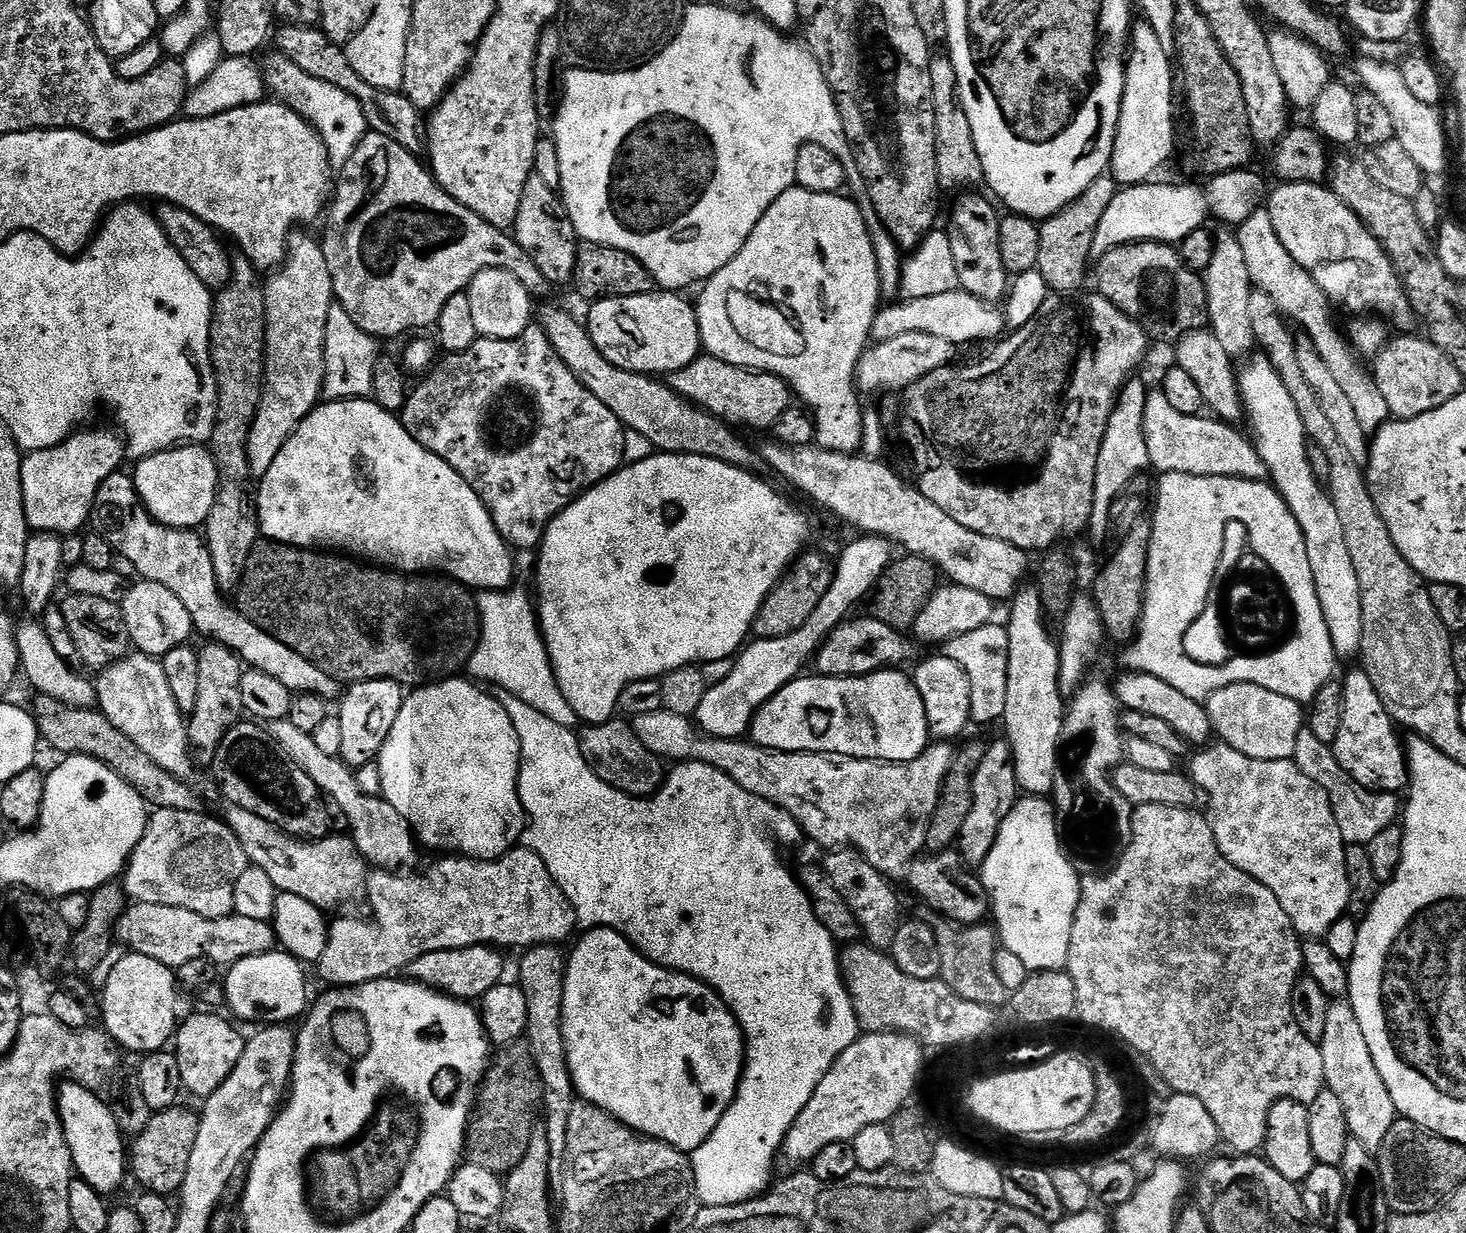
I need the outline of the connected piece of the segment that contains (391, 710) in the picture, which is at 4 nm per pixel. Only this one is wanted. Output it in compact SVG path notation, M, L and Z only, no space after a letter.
M363 680L360 684L351 685L339 697L338 715L342 726L342 750L339 757L349 768L357 770L379 757L394 722L398 722L398 714L405 699L405 689L393 680Z

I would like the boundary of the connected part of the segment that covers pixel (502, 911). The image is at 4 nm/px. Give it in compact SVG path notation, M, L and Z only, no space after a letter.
M517 846L511 852L507 852L505 856L499 856L497 860L474 860L465 858L459 854L448 854L440 860L437 864L432 864L428 868L428 873L425 876L404 876L408 874L397 874L392 870L376 870L368 876L368 895L366 897L367 903L372 903L372 920L332 920L328 929L328 941L326 942L326 950L322 950L322 958L318 962L318 969L320 968L320 976L328 983L328 986L339 986L342 988L354 988L357 984L369 984L371 980L386 980L395 977L397 974L403 973L407 969L410 962L414 962L414 958L422 958L422 954L430 954L434 950L458 950L459 948L469 948L475 944L487 944L489 946L499 946L501 949L509 950L508 948L516 947L519 950L527 950L535 948L537 944L555 944L557 946L563 945L564 939L571 934L572 931L577 931L578 925L576 922L576 911L572 909L572 903L566 898L566 894L562 894L562 890L558 886L558 882L554 882L554 878L550 874L550 870L546 870L546 862L542 862L542 858L538 854L534 854L529 848Z

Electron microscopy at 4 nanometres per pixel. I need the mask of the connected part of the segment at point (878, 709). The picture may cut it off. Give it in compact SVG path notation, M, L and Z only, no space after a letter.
M885 670L869 676L801 675L758 709L750 729L751 743L776 752L829 752L859 760L883 760L885 764L910 762L928 749L930 737L922 694L918 694L913 677L902 673Z

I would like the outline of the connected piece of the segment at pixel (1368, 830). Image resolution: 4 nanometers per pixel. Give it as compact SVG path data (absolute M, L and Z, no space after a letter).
M1308 727L1303 728L1298 736L1294 763L1298 766L1298 770L1302 770L1302 774L1306 774L1306 778L1318 782L1318 786L1322 786L1322 790L1328 792L1330 806L1334 810L1338 830L1342 830L1345 845L1367 846L1370 838L1377 836L1381 830L1386 830L1386 826L1397 823L1402 812L1401 801L1396 801L1399 799L1391 792L1371 792L1370 789L1356 784L1354 778L1350 778L1350 774L1342 770L1329 744L1318 742L1318 738L1314 738L1314 734Z

